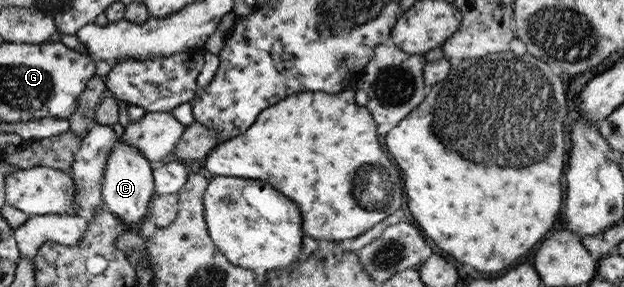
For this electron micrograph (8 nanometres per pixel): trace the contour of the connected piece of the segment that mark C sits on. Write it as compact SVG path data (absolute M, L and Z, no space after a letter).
M118 123L111 125L111 130L115 134L115 142L109 150L103 177L101 182L101 201L103 208L115 214L128 229L139 226L139 223L149 214L148 206L154 196L152 181L152 166L147 158L137 150L135 146L125 144L123 137L123 126Z

